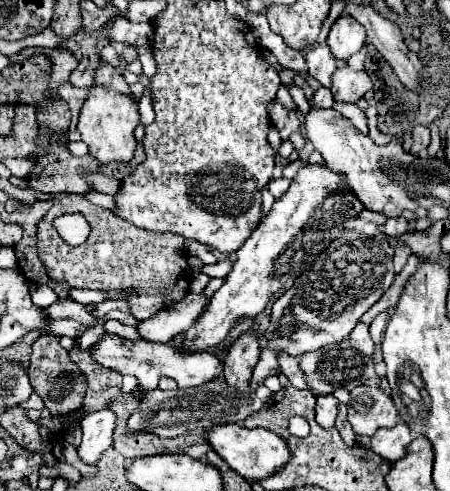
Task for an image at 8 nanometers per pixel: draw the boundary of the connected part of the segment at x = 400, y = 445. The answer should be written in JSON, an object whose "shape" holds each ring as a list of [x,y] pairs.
{"shape":[[[396,424],[390,430],[378,430],[372,436],[372,444],[370,448],[380,454],[382,458],[396,462],[400,460],[404,454],[408,454],[408,444],[412,442],[412,434],[410,428],[406,424]]]}

